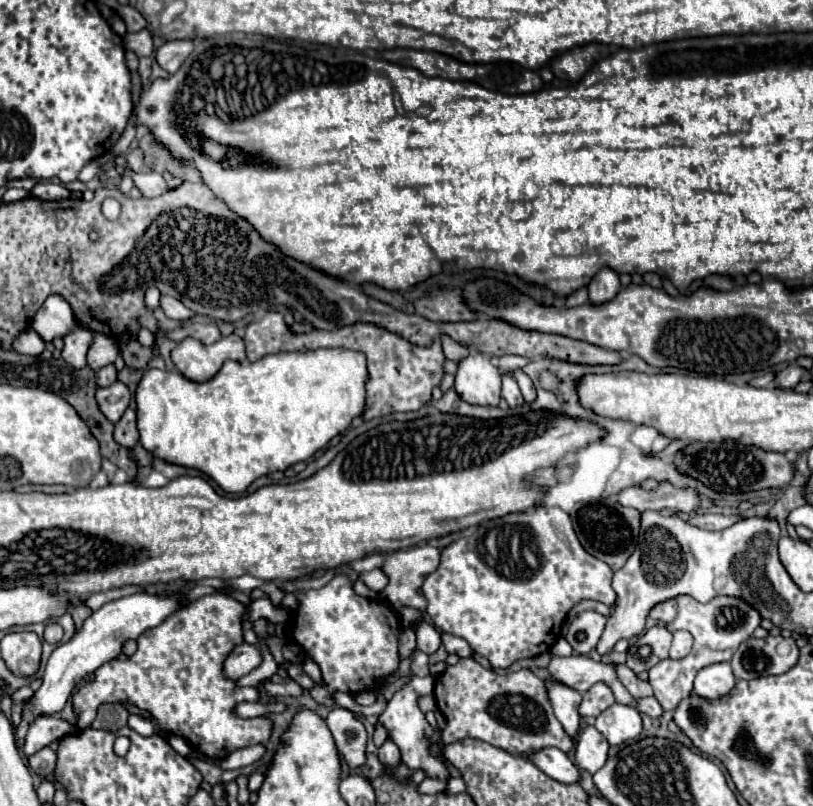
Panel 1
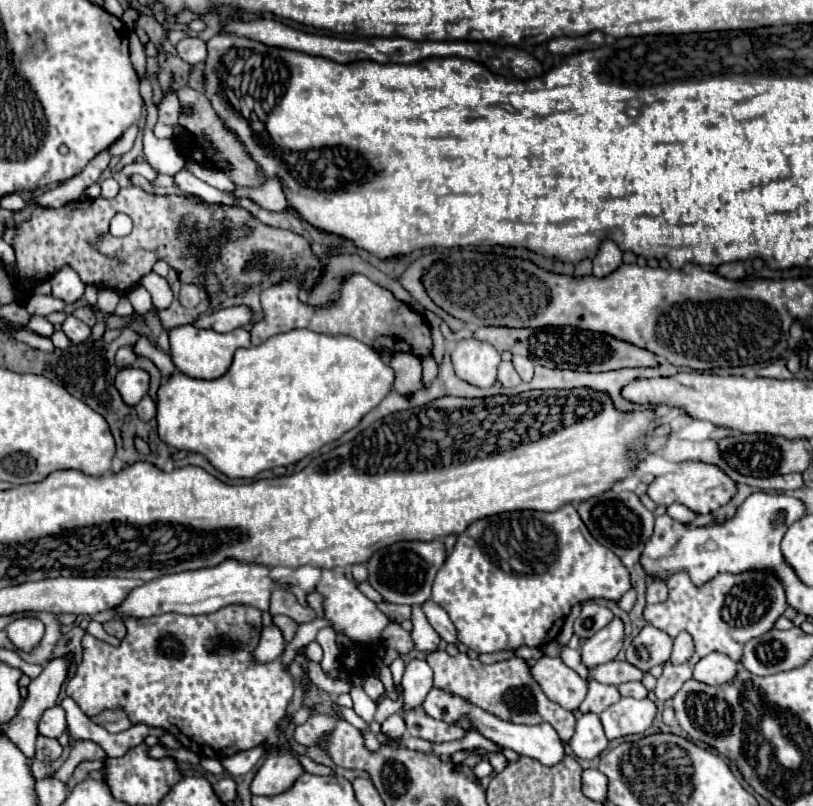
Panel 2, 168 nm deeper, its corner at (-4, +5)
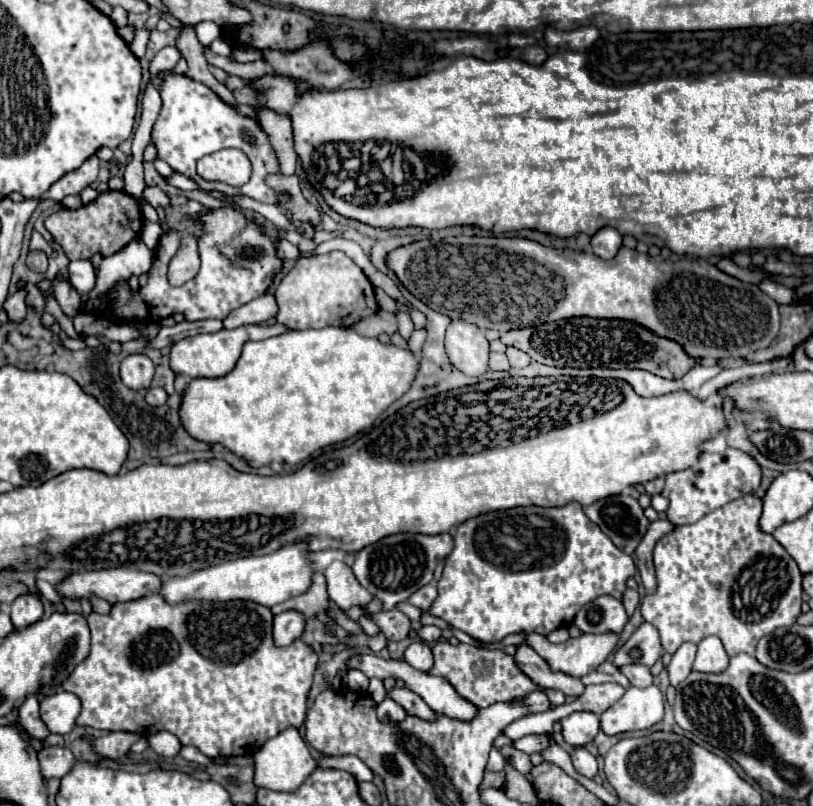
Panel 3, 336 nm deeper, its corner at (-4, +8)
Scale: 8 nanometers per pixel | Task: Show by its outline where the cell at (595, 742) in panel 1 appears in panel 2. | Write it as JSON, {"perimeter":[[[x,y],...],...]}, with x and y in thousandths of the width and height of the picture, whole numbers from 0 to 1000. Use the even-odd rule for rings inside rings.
{"perimeter":[[[717,886],[707,898],[707,911],[700,918],[705,935],[715,943],[727,943],[747,928],[749,918],[742,911],[742,901],[734,886]]]}

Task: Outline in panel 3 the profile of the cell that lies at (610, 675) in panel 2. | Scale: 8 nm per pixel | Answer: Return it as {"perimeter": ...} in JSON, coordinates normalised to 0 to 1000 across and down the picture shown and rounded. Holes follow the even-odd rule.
{"perimeter":[[[771,825],[771,828],[761,828],[761,833],[776,845],[776,850],[781,852],[798,852],[803,847],[801,833],[793,825]]]}

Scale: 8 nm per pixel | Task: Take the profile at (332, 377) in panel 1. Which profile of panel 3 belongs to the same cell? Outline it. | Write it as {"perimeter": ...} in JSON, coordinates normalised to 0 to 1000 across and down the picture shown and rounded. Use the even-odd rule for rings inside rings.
{"perimeter":[[[397,406],[397,408],[378,408],[378,411],[353,411],[348,416],[341,418],[331,418],[323,423],[304,423],[299,428],[299,438],[289,453],[289,458],[274,468],[267,470],[235,470],[232,478],[228,480],[225,490],[223,490],[223,502],[220,502],[220,522],[225,525],[225,532],[230,535],[230,540],[235,540],[242,547],[250,550],[269,550],[277,557],[282,557],[284,562],[289,562],[292,567],[301,569],[309,579],[323,579],[323,577],[333,577],[336,572],[341,574],[370,574],[373,569],[380,569],[385,560],[424,547],[429,542],[434,542],[437,537],[451,532],[486,495],[491,495],[506,478],[506,473],[510,470],[513,463],[513,443],[506,440],[506,435],[491,433],[486,428],[476,431],[471,426],[466,426],[464,421],[454,421],[454,418],[444,418],[442,413],[437,413],[434,408],[419,408],[419,406]]]}

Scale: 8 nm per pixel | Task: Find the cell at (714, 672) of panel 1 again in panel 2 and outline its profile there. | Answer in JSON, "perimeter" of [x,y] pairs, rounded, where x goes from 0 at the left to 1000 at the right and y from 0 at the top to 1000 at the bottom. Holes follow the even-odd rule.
{"perimeter":[[[875,809],[852,826],[852,841],[875,851],[884,851],[889,846],[897,846],[907,836],[907,829],[909,826],[892,811]]]}

